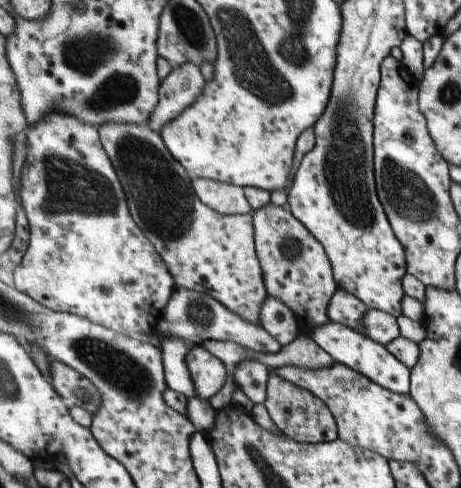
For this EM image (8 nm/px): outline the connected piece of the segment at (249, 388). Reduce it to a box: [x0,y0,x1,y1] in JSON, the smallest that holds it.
[236,360,270,403]

